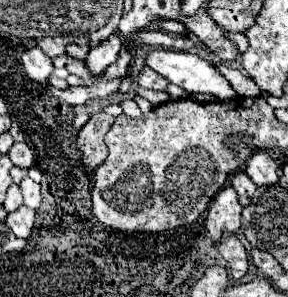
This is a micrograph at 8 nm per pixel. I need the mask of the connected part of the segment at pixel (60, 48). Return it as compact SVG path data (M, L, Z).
M73 35L44 37L42 39L36 39L35 41L42 51L51 58L64 54L65 48L69 43L77 43L78 45L88 44L85 37L73 37Z

